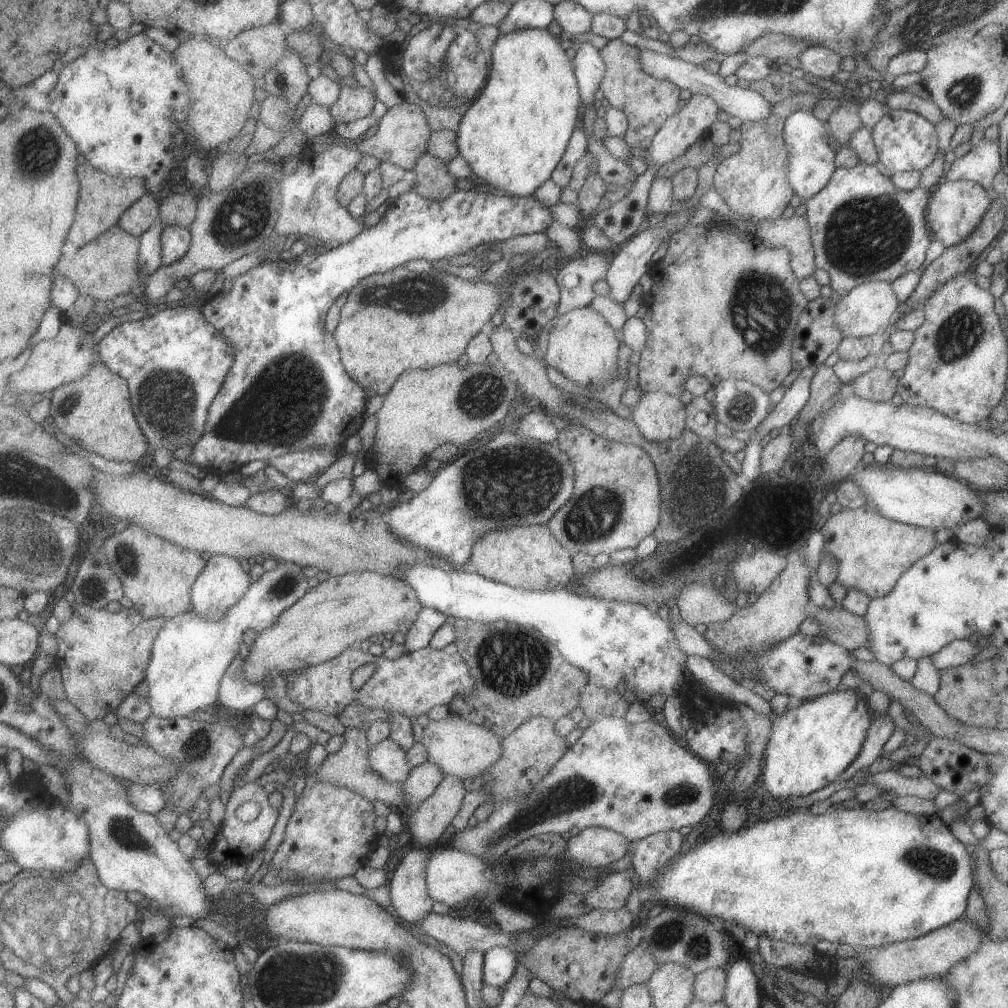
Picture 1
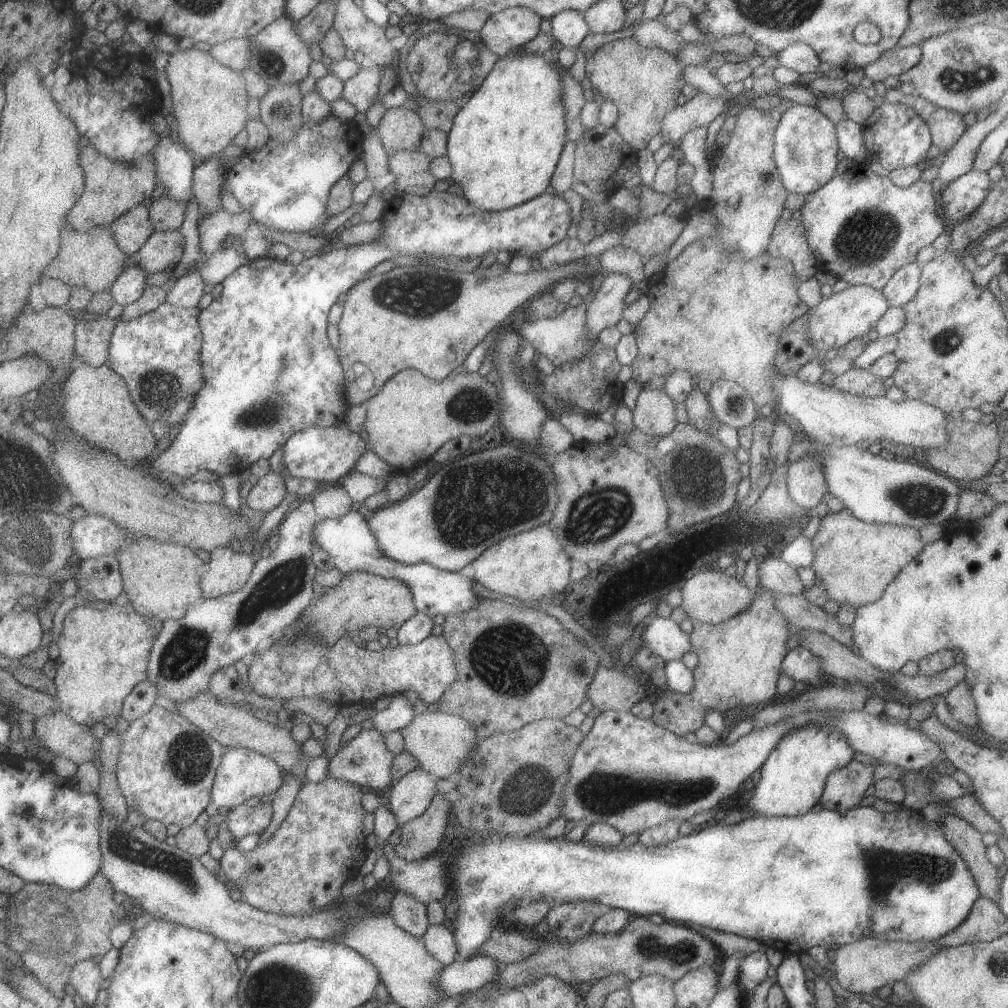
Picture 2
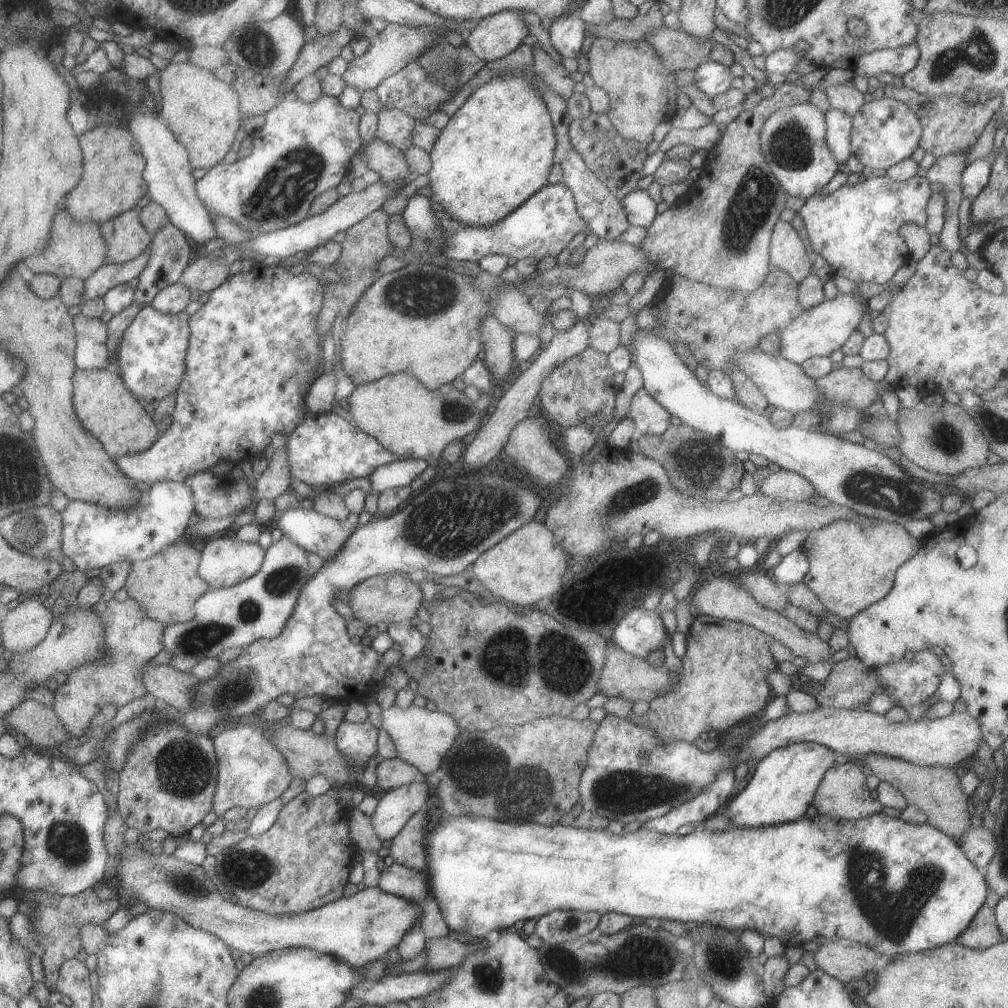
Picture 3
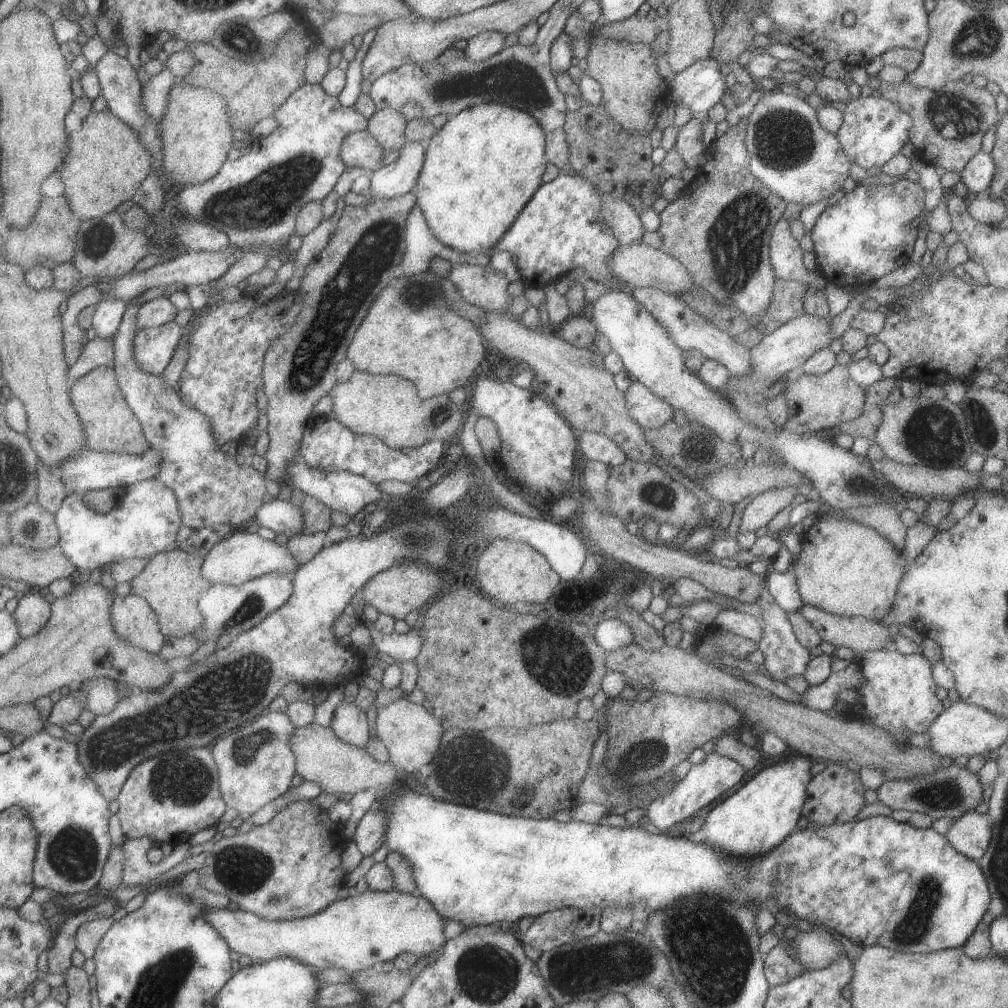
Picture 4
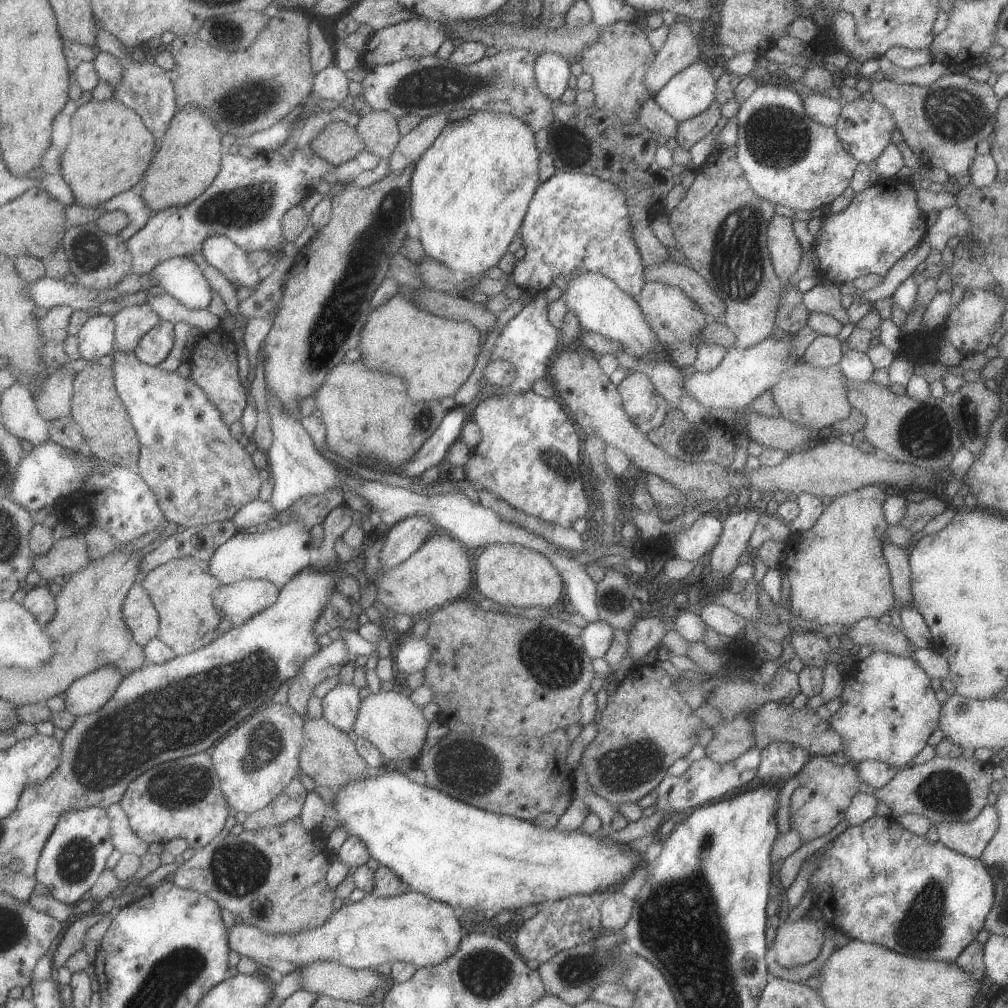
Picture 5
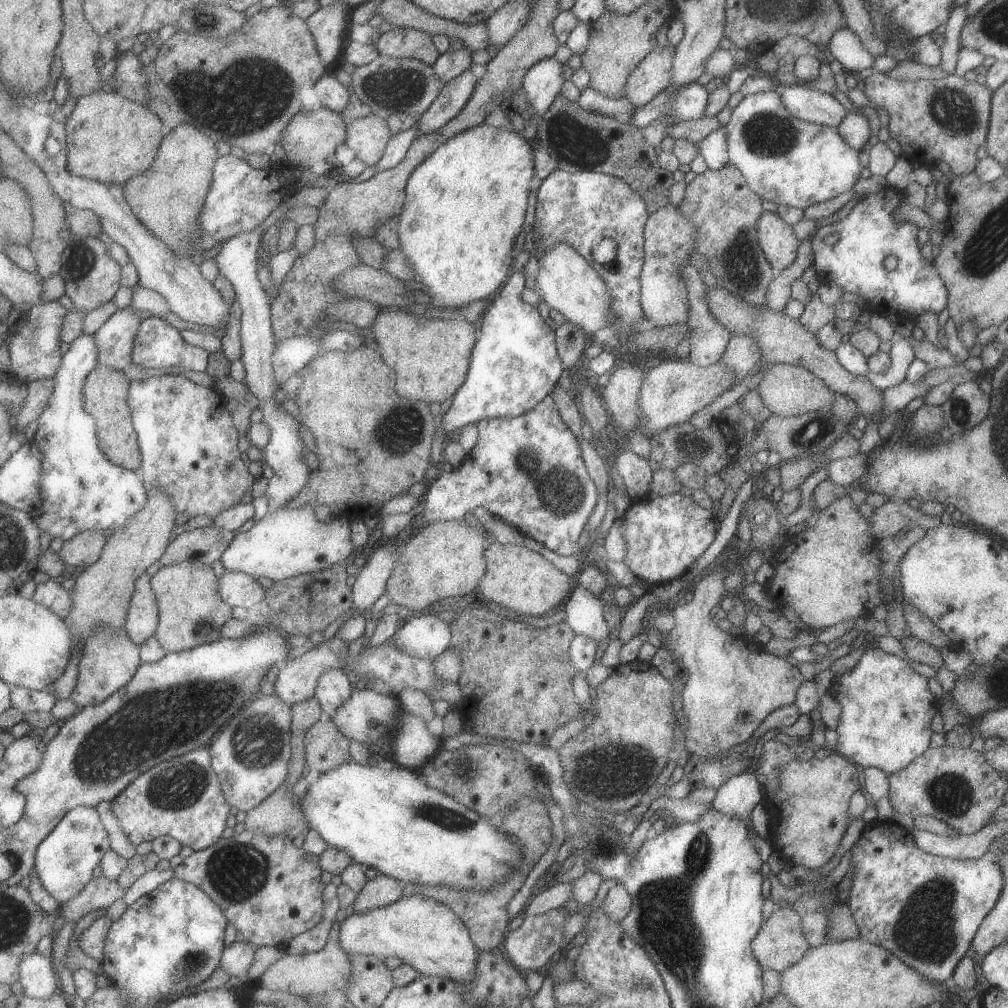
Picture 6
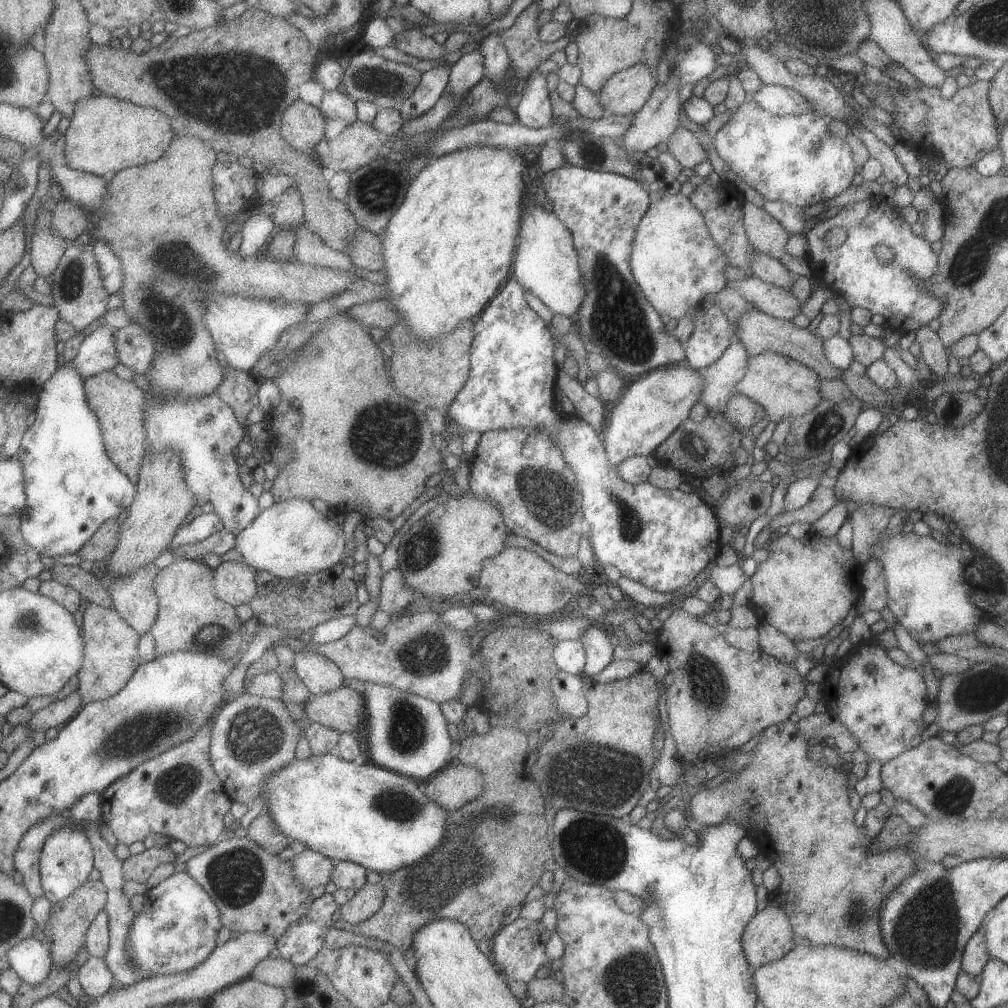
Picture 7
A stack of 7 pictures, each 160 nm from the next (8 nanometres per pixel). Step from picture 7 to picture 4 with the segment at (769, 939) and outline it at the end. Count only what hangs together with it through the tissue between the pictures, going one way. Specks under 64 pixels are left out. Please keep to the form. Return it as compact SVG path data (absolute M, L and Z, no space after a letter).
M822 928L798 932L791 946L795 948L798 963L811 971L825 968L843 952L841 944Z

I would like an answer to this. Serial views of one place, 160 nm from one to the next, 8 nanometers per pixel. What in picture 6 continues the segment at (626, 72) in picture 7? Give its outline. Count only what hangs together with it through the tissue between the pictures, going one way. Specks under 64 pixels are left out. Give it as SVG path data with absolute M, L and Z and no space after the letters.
M658 45L627 74L623 97L635 107L648 104L659 92L669 84L671 66L675 46L662 48Z

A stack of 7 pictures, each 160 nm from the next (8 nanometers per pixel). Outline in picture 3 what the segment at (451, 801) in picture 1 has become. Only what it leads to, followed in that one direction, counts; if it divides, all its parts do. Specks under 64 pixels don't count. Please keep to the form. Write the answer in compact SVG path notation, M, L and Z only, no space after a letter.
M426 808L413 814L405 826L391 840L390 848L383 853L384 861L401 864L405 868L423 872L426 868L425 848L423 848L423 832L427 830L434 815Z

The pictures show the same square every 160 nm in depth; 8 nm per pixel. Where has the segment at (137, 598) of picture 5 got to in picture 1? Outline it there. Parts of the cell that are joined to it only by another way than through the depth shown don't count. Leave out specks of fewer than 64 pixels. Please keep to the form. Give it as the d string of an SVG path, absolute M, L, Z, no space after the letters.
M76 601L70 607L73 611L69 621L61 623L54 634L55 665L61 673L66 700L91 722L103 718L107 712L113 713L136 684L144 680L153 641L165 618L143 618L133 607L120 608L115 613L95 610Z

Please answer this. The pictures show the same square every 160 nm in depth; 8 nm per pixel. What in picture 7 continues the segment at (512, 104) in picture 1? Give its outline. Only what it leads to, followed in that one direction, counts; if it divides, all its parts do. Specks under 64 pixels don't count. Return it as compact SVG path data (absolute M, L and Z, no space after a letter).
M489 145L462 148L450 153L435 157L431 164L426 164L406 187L406 193L399 208L389 218L384 234L381 236L380 255L384 256L382 271L387 276L389 297L385 299L397 312L400 312L402 325L408 326L408 331L420 341L437 340L441 335L453 330L462 320L476 320L483 306L487 305L489 298L495 296L497 286L507 276L509 266L512 266L513 252L517 242L520 225L521 195L525 190L523 186L523 170L529 165L515 150L505 147L492 147Z

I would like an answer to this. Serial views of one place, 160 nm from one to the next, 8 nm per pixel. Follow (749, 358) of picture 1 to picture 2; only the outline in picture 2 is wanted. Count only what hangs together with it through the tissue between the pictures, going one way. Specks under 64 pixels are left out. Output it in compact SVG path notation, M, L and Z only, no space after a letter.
M700 237L685 246L677 258L649 278L647 283L649 309L642 321L632 327L638 354L630 363L631 377L641 388L661 391L665 376L681 370L689 372L694 381L735 382L747 392L757 411L765 404L772 404L771 380L776 372L773 358L779 334L793 320L808 312L808 307L797 297L800 281L789 260L772 258L765 251L755 260L745 262L739 260L739 256L723 256L723 248L719 248L717 240Z

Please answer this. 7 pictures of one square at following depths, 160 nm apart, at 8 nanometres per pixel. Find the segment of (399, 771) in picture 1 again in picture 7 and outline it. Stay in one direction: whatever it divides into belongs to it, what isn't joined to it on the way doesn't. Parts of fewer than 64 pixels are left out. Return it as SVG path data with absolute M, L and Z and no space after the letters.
M311 651L294 652L292 665L295 676L303 682L311 695L322 695L343 684L341 671L324 656Z

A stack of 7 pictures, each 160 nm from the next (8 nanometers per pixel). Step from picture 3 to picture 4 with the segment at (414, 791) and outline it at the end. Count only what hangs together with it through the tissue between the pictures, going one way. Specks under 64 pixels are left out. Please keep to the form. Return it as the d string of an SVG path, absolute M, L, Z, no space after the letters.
M372 804L363 814L363 818L357 822L351 841L361 856L371 856L383 845L383 832L385 832L383 822L385 822L383 808L377 804Z

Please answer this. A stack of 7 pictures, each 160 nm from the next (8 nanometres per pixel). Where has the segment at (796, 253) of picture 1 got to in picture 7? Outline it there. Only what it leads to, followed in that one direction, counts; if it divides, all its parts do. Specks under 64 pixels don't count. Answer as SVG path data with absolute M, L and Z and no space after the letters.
M743 201L744 229L754 252L763 252L772 259L777 259L785 268L795 276L811 278L813 272L807 260L792 257L785 250L788 232L767 214L763 207L757 207L748 201Z

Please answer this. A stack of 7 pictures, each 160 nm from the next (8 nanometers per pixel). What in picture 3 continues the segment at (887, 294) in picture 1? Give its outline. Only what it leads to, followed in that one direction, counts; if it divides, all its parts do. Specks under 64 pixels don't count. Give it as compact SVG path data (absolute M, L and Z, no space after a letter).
M839 293L833 300L825 299L813 308L804 309L785 328L777 332L779 357L797 365L812 357L829 357L857 329L867 307L861 296Z

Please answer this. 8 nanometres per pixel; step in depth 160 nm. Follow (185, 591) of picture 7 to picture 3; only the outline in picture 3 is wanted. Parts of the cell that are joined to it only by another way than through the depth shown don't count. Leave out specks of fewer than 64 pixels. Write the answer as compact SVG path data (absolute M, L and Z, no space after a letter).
M179 538L153 556L130 563L124 588L129 598L138 602L149 618L159 621L164 627L191 620L195 600L211 589L198 575L199 561L200 552L193 549L189 539Z

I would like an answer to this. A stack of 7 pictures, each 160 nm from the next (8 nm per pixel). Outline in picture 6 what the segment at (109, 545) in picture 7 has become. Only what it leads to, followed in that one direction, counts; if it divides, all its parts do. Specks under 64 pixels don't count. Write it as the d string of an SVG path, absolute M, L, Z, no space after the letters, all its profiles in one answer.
M84 531L71 536L71 540L65 540L57 556L67 569L88 566L97 561L105 542L101 531Z

